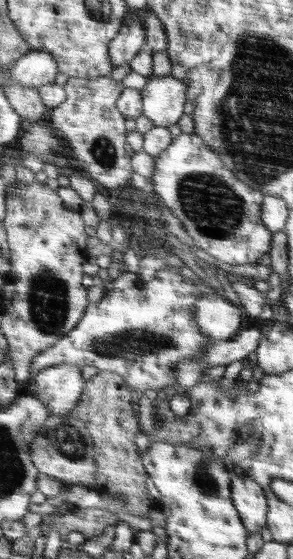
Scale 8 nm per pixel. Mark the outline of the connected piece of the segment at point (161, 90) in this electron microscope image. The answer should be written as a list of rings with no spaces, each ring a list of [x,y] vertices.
[[[152,76],[141,90],[143,115],[160,127],[175,125],[185,114],[188,85],[174,76]]]

